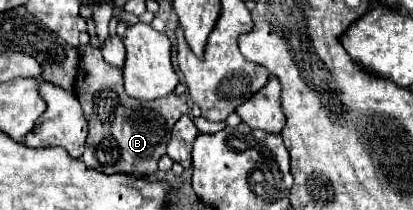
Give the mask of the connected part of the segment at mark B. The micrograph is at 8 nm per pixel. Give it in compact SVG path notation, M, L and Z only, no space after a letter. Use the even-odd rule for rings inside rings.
M80 45L80 67L74 85L76 97L82 105L84 117L88 119L88 137L82 161L100 173L126 173L136 177L146 177L158 171L158 159L166 153L166 143L170 141L174 123L188 113L188 97L174 95L138 101L124 93L122 69L104 63L100 49L90 45Z

